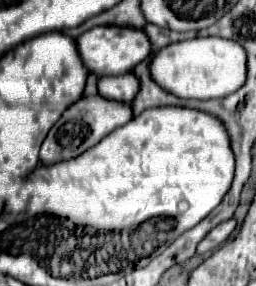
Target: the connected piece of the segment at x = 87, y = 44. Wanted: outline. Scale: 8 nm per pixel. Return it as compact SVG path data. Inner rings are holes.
M127 27L89 29L75 39L75 45L79 49L79 57L83 59L83 65L89 69L89 73L93 73L97 77L129 73L137 63L151 57L151 43L149 43L147 35L143 31L133 31Z

